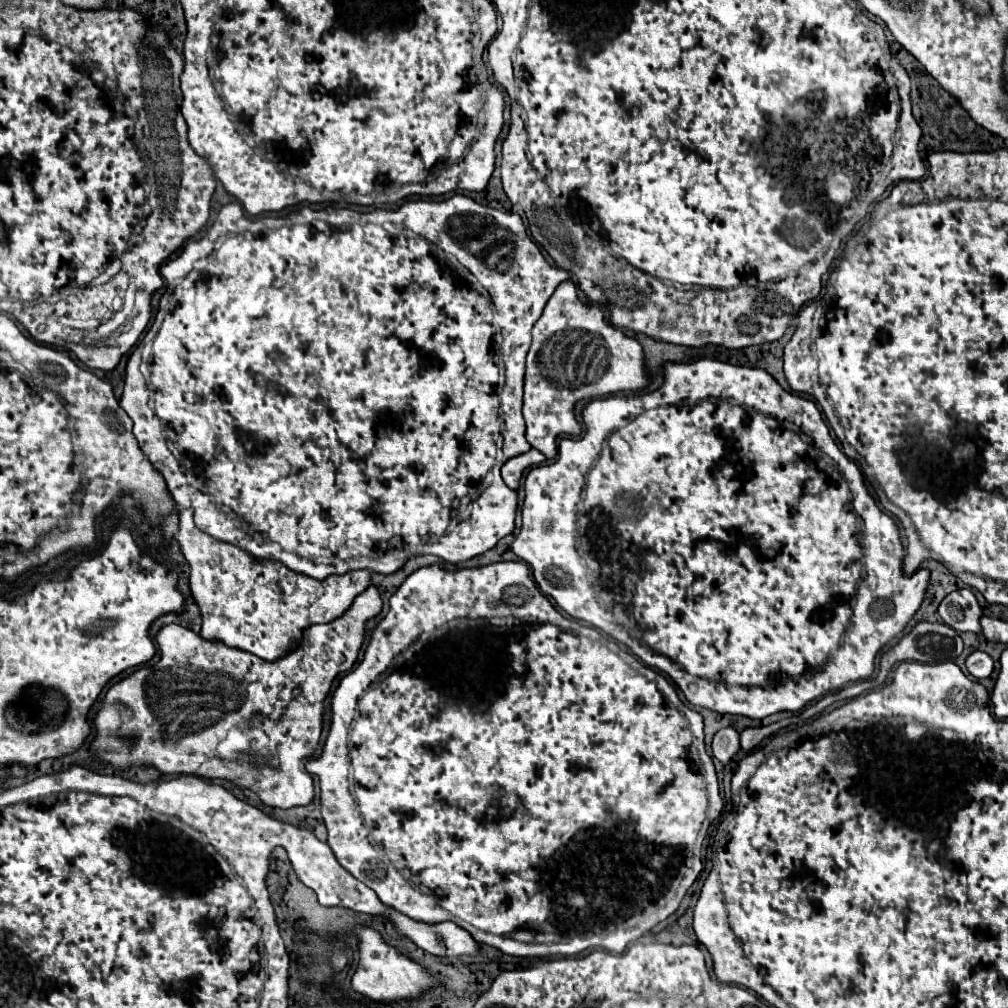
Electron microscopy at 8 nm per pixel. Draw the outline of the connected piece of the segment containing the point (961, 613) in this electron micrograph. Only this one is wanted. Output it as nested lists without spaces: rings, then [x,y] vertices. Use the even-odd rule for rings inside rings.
[[[970,588],[948,594],[940,602],[938,614],[956,632],[980,632],[982,608],[978,606],[978,600]]]

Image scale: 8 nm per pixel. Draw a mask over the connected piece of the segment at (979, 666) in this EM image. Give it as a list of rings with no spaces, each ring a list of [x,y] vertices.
[[[972,652],[972,654],[966,658],[966,668],[968,668],[968,672],[970,672],[974,678],[982,680],[982,678],[988,678],[988,676],[992,674],[994,662],[992,662],[992,658],[990,658],[986,652]]]

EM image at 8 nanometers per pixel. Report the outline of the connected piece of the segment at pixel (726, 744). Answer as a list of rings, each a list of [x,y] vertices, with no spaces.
[[[722,728],[714,734],[712,754],[722,764],[728,764],[738,750],[740,750],[740,738],[738,738],[738,732],[734,728]]]

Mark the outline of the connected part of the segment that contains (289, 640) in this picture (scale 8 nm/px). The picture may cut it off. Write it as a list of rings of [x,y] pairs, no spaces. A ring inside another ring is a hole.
[[[184,508],[180,512],[178,542],[180,542],[180,550],[184,558],[190,564],[190,588],[202,612],[202,636],[206,640],[224,642],[224,646],[250,652],[266,662],[276,662],[282,658],[282,654],[292,652],[296,644],[300,644],[302,632],[308,626],[326,624],[326,622],[340,618],[352,606],[354,598],[372,584],[370,570],[354,570],[354,572],[346,572],[340,576],[330,576],[326,580],[314,580],[306,574],[292,572],[280,562],[260,560],[234,544],[220,542],[208,536],[206,532],[198,530],[192,520],[190,508]]]

